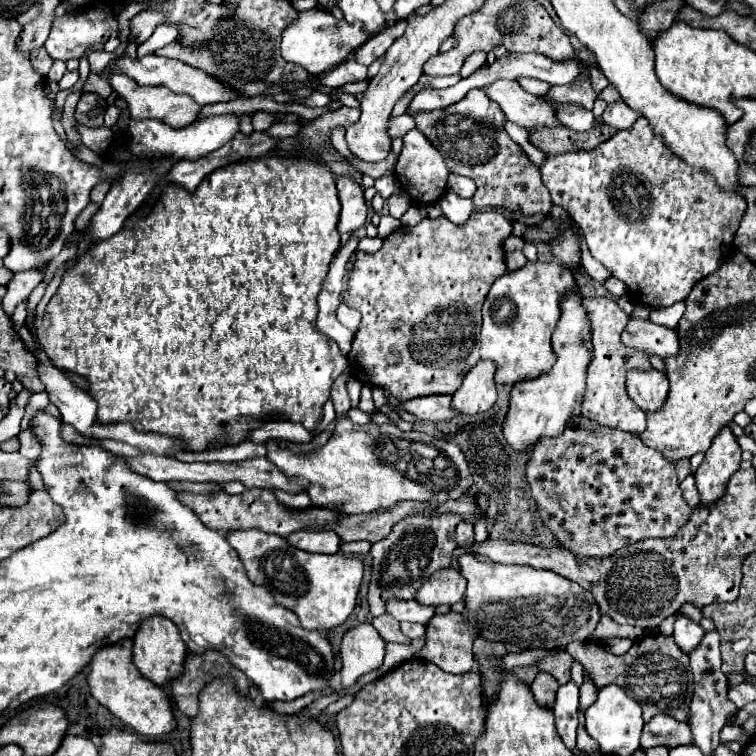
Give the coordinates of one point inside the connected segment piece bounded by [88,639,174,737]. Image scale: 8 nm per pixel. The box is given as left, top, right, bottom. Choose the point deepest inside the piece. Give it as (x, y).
(114, 682)

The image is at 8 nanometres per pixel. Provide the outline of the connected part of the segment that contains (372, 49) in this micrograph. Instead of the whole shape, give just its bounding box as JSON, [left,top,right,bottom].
[356,19,406,65]

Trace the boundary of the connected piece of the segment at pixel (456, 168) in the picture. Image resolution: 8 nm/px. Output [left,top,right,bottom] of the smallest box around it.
[414,89,552,215]

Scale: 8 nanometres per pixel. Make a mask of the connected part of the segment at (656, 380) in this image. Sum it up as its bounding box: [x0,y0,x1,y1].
[626,369,668,411]

